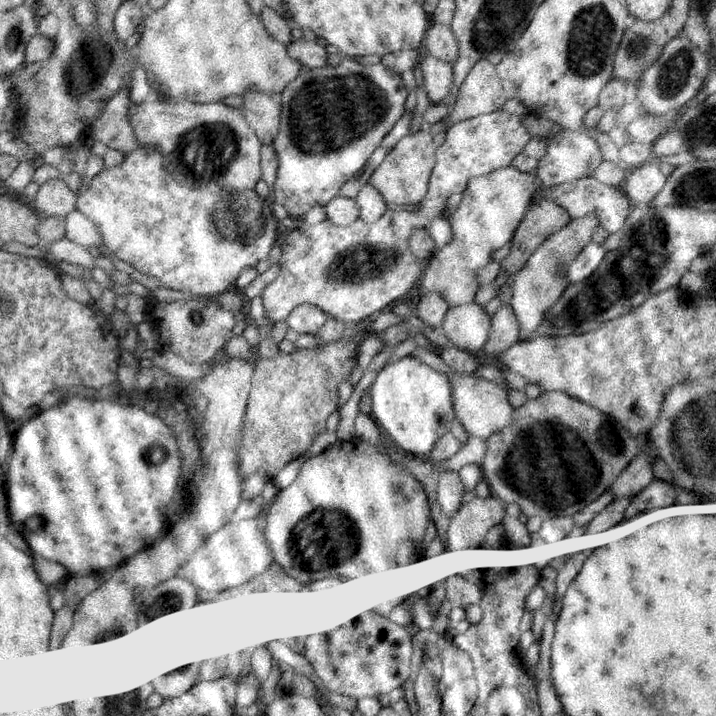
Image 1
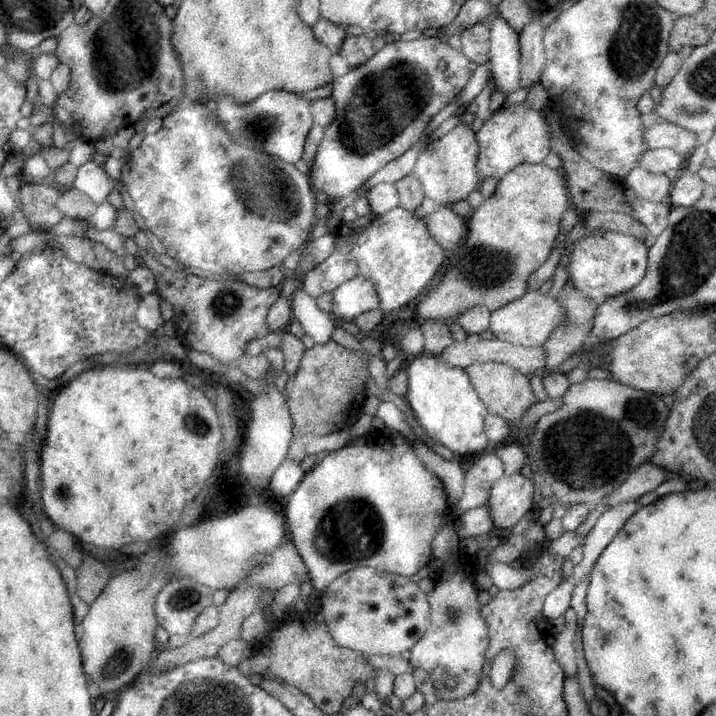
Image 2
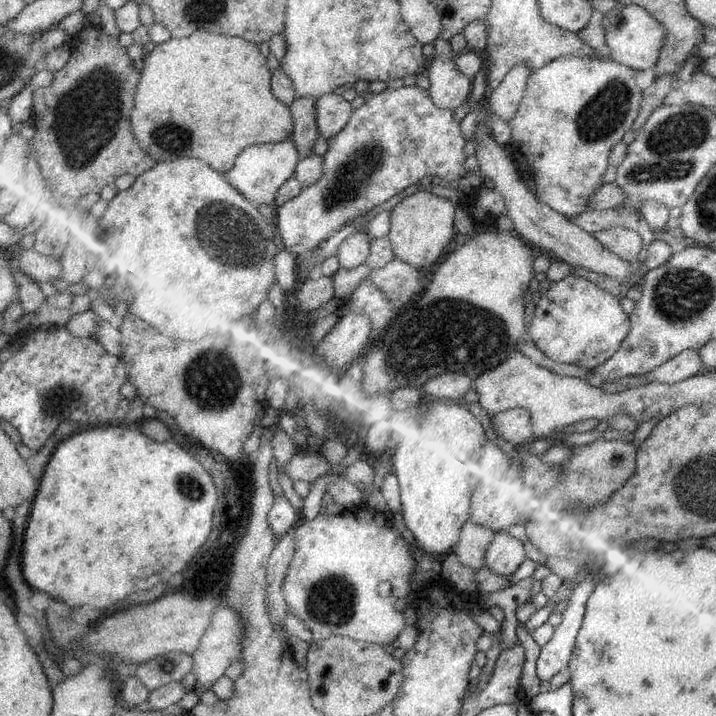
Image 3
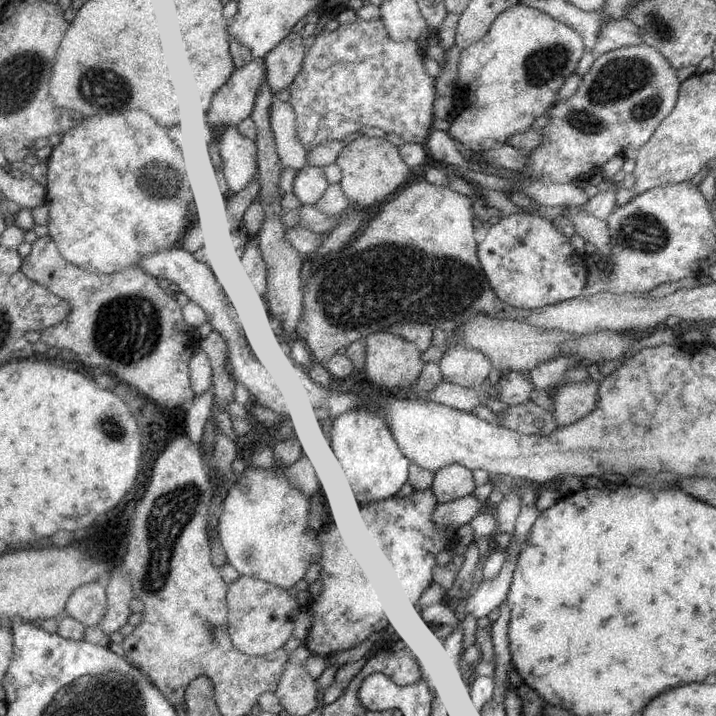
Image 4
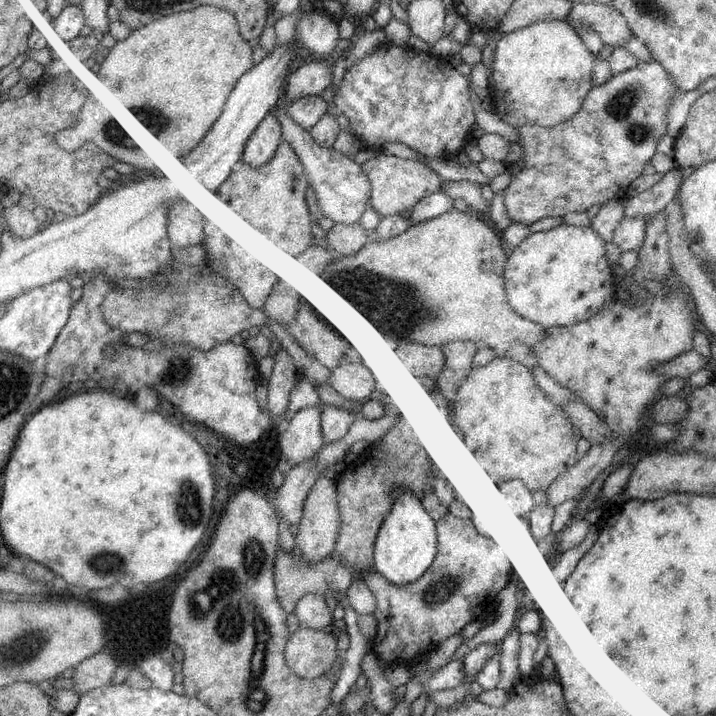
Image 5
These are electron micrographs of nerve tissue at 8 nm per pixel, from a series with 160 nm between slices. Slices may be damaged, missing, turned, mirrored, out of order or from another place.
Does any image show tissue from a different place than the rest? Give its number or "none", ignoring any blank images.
none

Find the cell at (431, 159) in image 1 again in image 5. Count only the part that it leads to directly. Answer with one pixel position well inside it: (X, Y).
(397, 184)

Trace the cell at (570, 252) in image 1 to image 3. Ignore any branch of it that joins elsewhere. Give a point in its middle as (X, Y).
(515, 425)

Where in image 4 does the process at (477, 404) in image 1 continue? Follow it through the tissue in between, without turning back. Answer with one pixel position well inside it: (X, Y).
(390, 361)

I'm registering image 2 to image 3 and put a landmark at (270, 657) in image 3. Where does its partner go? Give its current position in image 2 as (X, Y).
(285, 592)

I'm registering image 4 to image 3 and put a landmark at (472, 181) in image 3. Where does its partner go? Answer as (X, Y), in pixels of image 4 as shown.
(427, 123)

